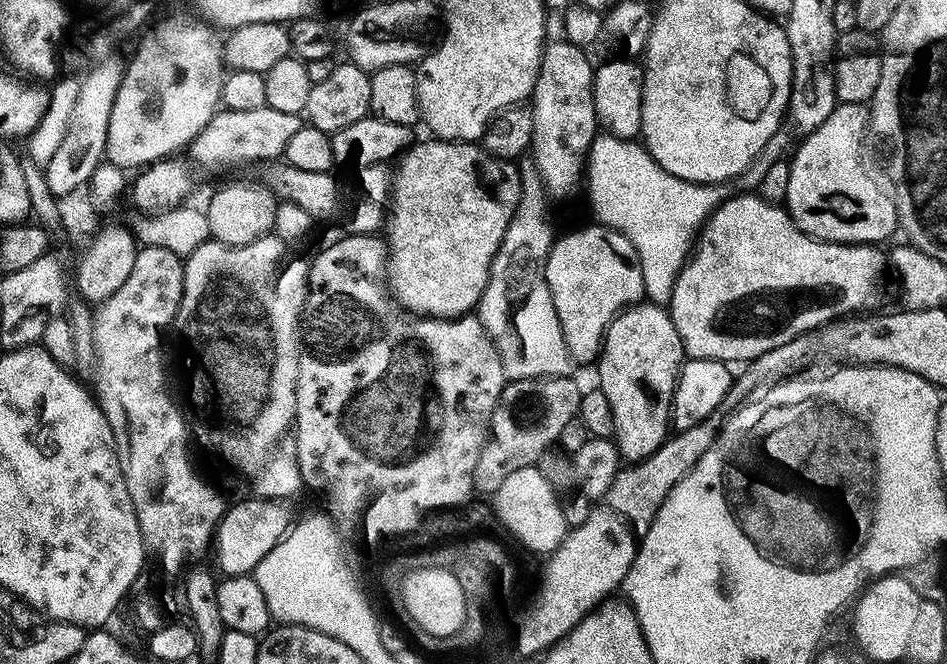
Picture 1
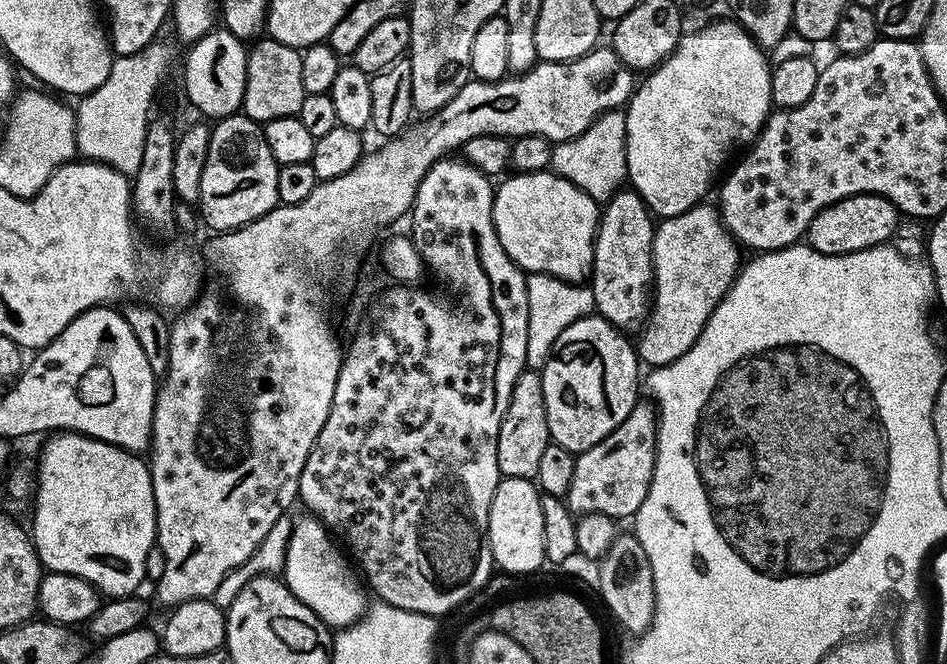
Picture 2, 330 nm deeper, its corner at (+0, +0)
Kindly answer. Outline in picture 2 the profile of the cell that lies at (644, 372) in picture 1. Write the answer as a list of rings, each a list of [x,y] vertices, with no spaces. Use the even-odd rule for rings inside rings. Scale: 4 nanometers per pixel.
[[[625,186],[621,192],[614,192],[607,197],[608,205],[603,205],[600,225],[596,228],[596,243],[592,245],[590,287],[595,311],[611,324],[625,326],[640,315],[643,317],[650,304],[650,289],[654,284],[654,217],[644,205],[642,197],[631,187]]]

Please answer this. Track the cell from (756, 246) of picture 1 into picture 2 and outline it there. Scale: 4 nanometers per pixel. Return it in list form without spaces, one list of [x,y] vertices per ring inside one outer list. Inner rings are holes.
[[[701,202],[677,216],[661,219],[655,225],[652,233],[654,299],[644,337],[638,343],[638,356],[645,365],[669,364],[692,348],[704,323],[723,300],[737,275],[738,254],[739,247],[728,235],[719,211],[713,205],[711,208],[708,202]]]

